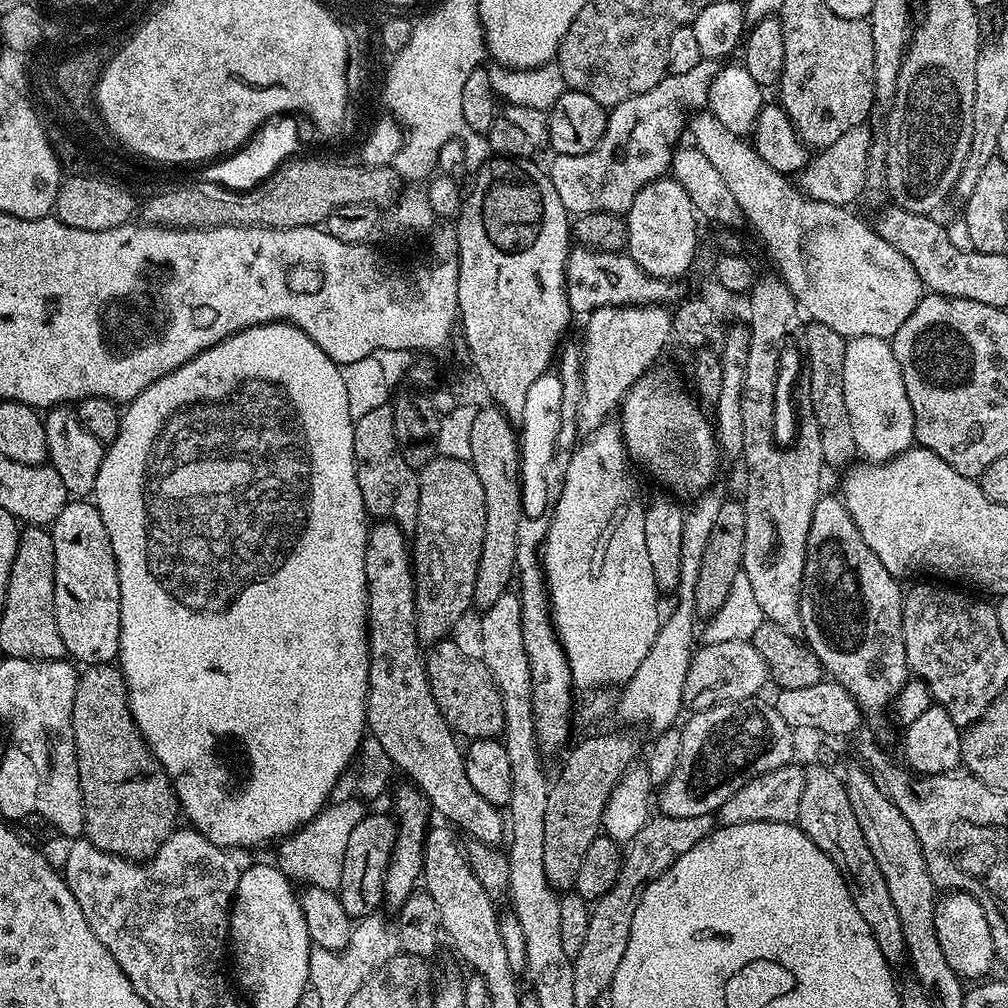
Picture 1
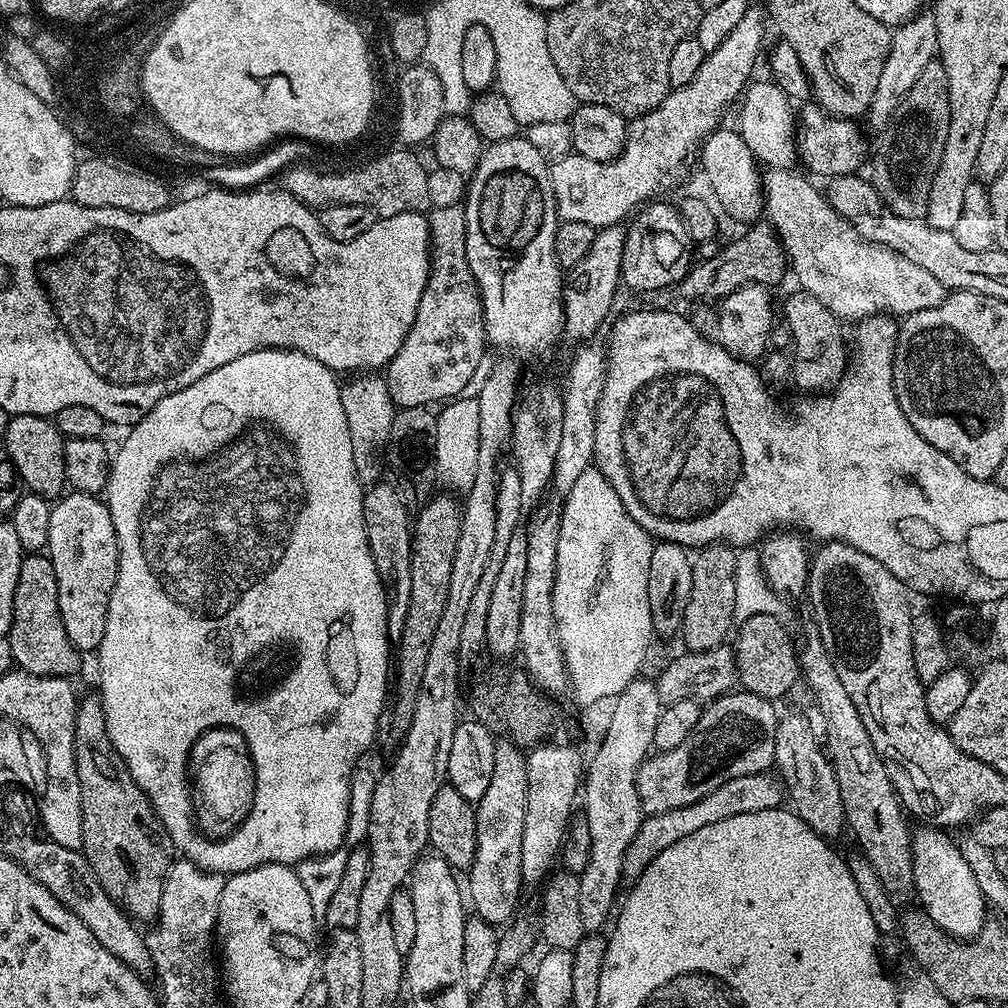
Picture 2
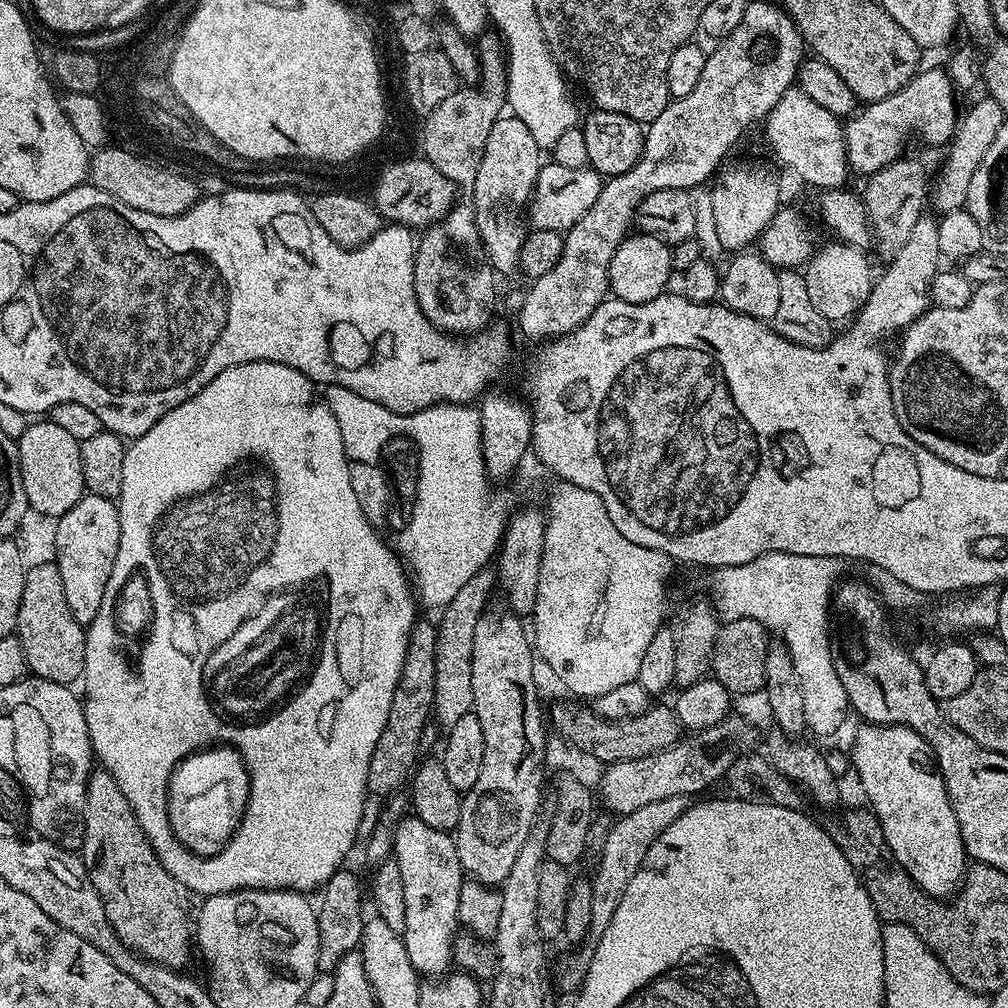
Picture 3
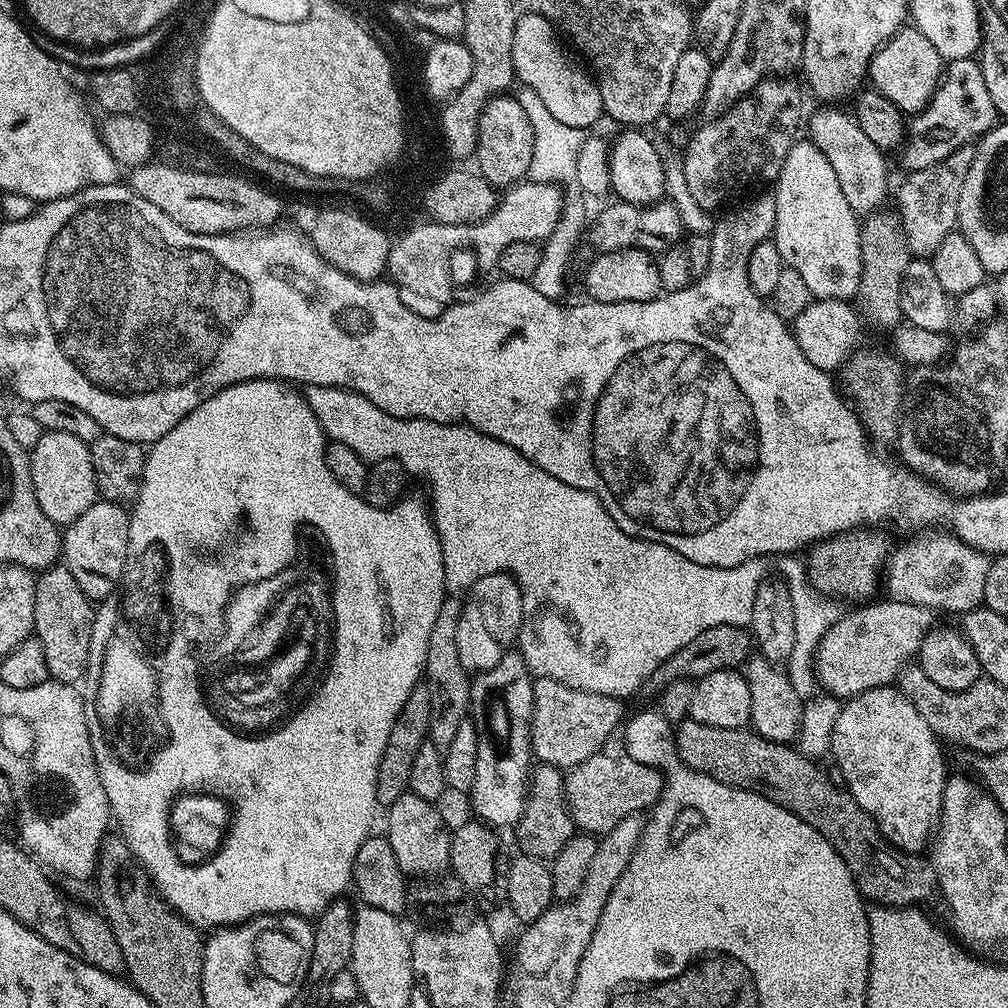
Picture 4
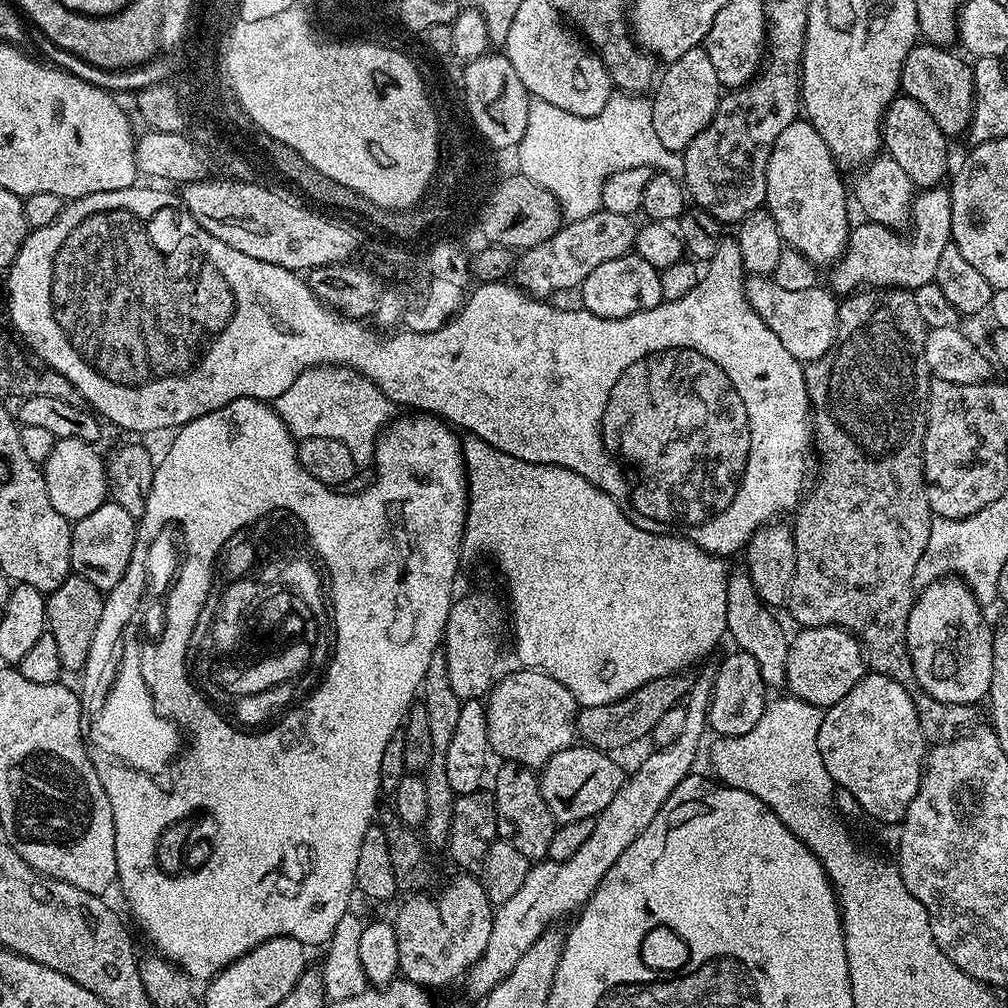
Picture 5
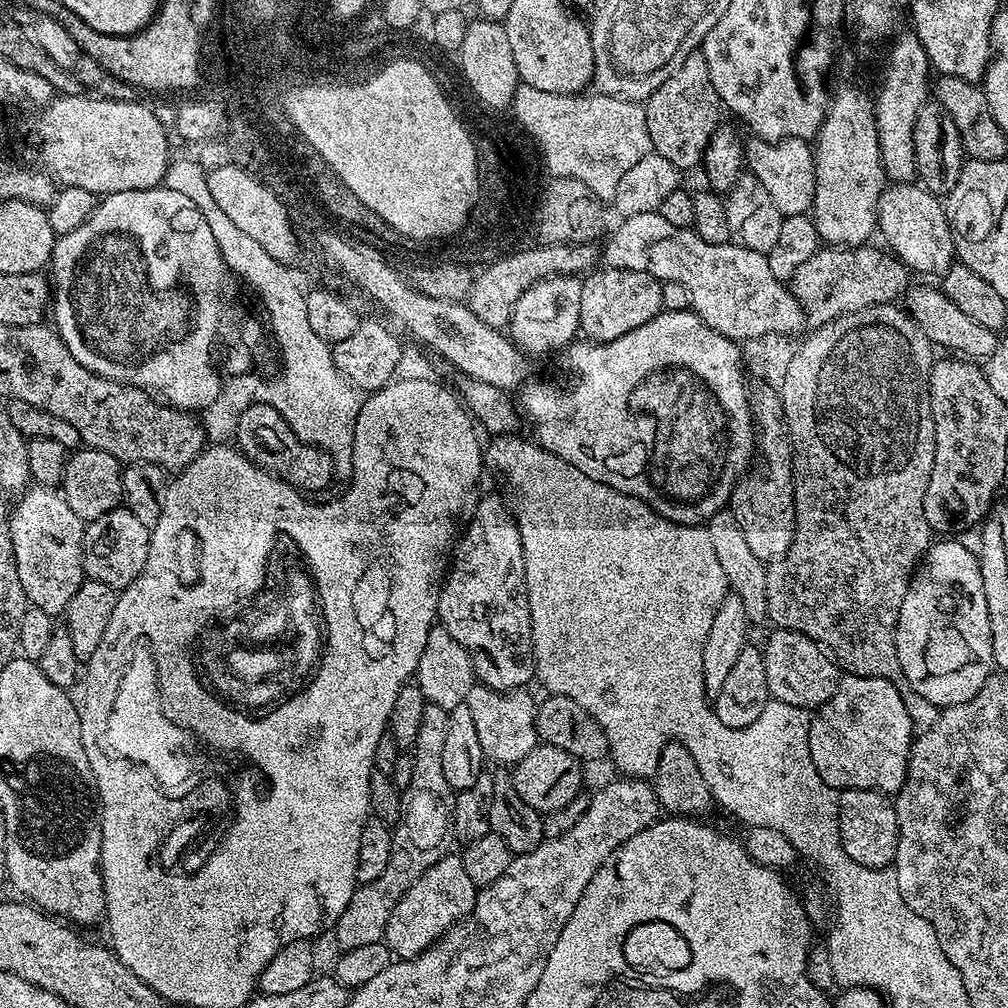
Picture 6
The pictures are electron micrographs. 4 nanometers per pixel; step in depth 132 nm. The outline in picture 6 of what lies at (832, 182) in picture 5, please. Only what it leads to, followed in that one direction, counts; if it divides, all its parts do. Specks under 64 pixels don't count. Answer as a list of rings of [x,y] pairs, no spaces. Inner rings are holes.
[[[752,136],[743,143],[743,161],[747,171],[769,191],[782,216],[803,215],[811,209],[816,166],[813,149],[807,141],[794,138],[768,141]]]

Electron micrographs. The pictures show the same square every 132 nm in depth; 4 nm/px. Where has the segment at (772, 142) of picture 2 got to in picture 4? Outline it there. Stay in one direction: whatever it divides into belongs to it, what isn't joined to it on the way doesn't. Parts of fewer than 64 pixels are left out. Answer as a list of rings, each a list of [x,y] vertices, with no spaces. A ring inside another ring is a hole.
[[[820,106],[820,109],[810,115],[806,120],[806,128],[808,124],[807,139],[812,142],[826,156],[830,162],[831,169],[834,170],[835,177],[842,188],[842,193],[846,194],[846,201],[857,214],[871,214],[881,207],[880,204],[888,196],[888,164],[884,161],[885,153],[878,146],[874,146],[874,142],[870,142],[870,138],[866,138],[866,134],[862,134],[862,130],[858,126],[858,122],[847,111],[839,112],[836,106]]]

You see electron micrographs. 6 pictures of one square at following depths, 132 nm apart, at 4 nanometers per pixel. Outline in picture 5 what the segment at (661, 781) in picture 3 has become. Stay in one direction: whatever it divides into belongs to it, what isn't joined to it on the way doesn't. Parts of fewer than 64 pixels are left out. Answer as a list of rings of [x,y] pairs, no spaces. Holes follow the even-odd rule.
[[[573,746],[558,751],[539,769],[540,793],[557,825],[578,822],[578,818],[597,817],[610,806],[626,779],[626,772],[612,760],[615,759],[609,753],[596,748]]]

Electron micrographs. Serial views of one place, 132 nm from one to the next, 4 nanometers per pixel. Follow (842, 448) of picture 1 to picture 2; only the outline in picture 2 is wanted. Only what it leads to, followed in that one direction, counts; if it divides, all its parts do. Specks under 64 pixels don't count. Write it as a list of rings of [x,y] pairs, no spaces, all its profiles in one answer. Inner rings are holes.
[[[803,290],[796,293],[784,304],[784,320],[796,347],[795,363],[792,365],[791,379],[808,394],[824,394],[836,387],[850,364],[850,348],[844,345],[842,321],[830,309],[822,306],[814,294]]]

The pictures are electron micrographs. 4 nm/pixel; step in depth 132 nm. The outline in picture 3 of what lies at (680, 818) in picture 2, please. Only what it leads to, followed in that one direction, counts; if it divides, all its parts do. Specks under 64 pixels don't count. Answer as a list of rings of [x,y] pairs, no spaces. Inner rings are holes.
[[[675,796],[674,798],[661,798],[659,802],[650,802],[634,810],[634,814],[619,817],[616,825],[608,832],[604,840],[604,857],[596,868],[596,873],[590,876],[592,882],[592,917],[588,938],[575,949],[576,952],[564,964],[560,972],[560,984],[564,988],[579,989],[584,983],[584,976],[590,966],[590,958],[594,954],[596,944],[606,934],[606,926],[610,926],[610,918],[614,918],[614,910],[618,910],[618,902],[622,902],[622,894],[626,894],[626,886],[630,886],[630,878],[640,872],[642,862],[646,858],[646,850],[654,846],[658,834],[670,826],[676,818],[682,815],[690,806],[689,797]]]

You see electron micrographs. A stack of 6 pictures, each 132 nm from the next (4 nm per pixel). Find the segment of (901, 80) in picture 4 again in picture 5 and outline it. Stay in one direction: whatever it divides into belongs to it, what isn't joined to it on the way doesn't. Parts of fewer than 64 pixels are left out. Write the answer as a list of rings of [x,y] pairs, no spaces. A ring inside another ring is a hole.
[[[927,42],[917,43],[916,47],[910,50],[910,54],[906,54],[902,92],[903,95],[914,98],[914,102],[918,102],[918,106],[922,106],[922,110],[926,110],[930,118],[938,122],[945,136],[963,137],[972,125],[972,111],[976,101],[972,77],[973,65],[963,55],[955,56],[948,51],[952,50]]]

